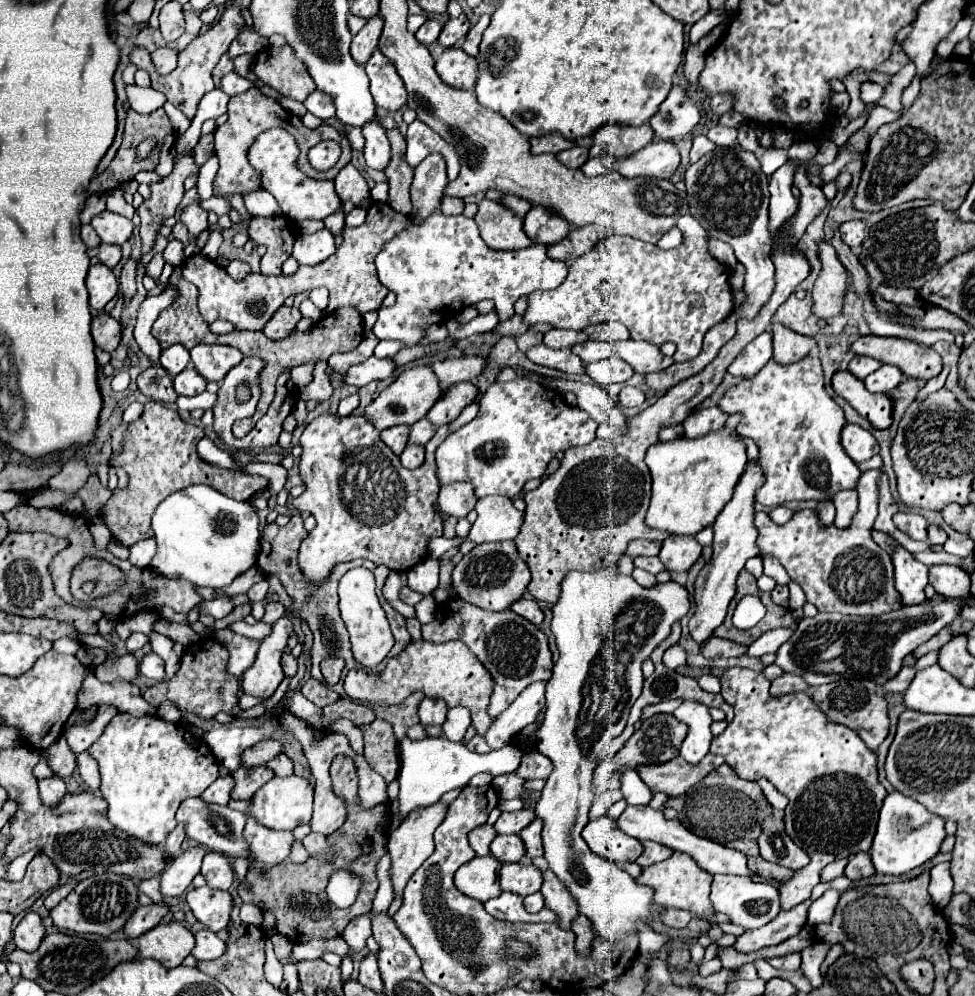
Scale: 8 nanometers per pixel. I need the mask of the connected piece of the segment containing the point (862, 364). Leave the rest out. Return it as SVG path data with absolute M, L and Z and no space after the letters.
M854 356L854 360L848 364L848 370L850 370L856 378L864 380L864 378L866 378L868 374L872 374L880 364L882 364L882 362L880 362L880 360L876 360L876 358L868 358L868 356Z

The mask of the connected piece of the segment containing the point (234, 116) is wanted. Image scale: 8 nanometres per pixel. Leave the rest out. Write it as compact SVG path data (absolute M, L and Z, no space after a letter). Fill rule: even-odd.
M250 88L248 92L242 92L242 94L236 94L230 98L230 104L228 104L228 120L216 128L214 136L216 136L216 156L220 160L220 168L218 168L218 174L214 178L214 188L220 192L220 194L246 194L246 192L252 192L252 190L258 190L260 188L260 172L254 170L250 164L248 164L248 148L250 144L256 140L256 136L264 130L268 130L270 126L282 126L286 128L292 136L296 136L296 142L300 146L300 158L298 158L298 168L302 168L308 176L317 180L329 179L333 180L338 174L338 170L350 162L350 142L344 134L340 134L334 126L330 124L320 124L316 130L308 130L302 126L302 120L290 112L286 112L276 100L264 96L258 88ZM326 138L340 138L340 146L342 146L342 156L340 160L334 164L334 167L326 172L319 172L314 170L310 164L308 164L308 150L326 140Z

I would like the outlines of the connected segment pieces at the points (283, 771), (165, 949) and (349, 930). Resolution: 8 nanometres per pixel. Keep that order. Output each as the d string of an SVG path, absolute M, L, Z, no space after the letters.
M280 754L280 758L272 758L272 760L266 764L266 768L270 768L276 776L290 776L290 774L294 772L292 762L290 762L290 758L288 758L286 754Z
M180 922L158 924L138 938L140 958L154 958L164 968L176 968L194 948L194 934Z
M368 914L350 920L350 924L348 924L348 926L344 928L344 932L342 932L342 938L344 938L346 944L350 946L350 952L348 952L346 956L354 958L354 954L358 954L358 952L366 946L366 938L368 938L368 936L372 936Z

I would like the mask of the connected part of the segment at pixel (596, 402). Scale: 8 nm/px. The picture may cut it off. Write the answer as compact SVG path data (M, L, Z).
M548 378L544 384L558 388L560 392L574 392L578 396L578 406L586 410L598 424L608 422L616 426L620 434L624 432L626 416L620 412L616 404L610 402L608 394L598 384L582 384L582 382L572 382L564 378Z

